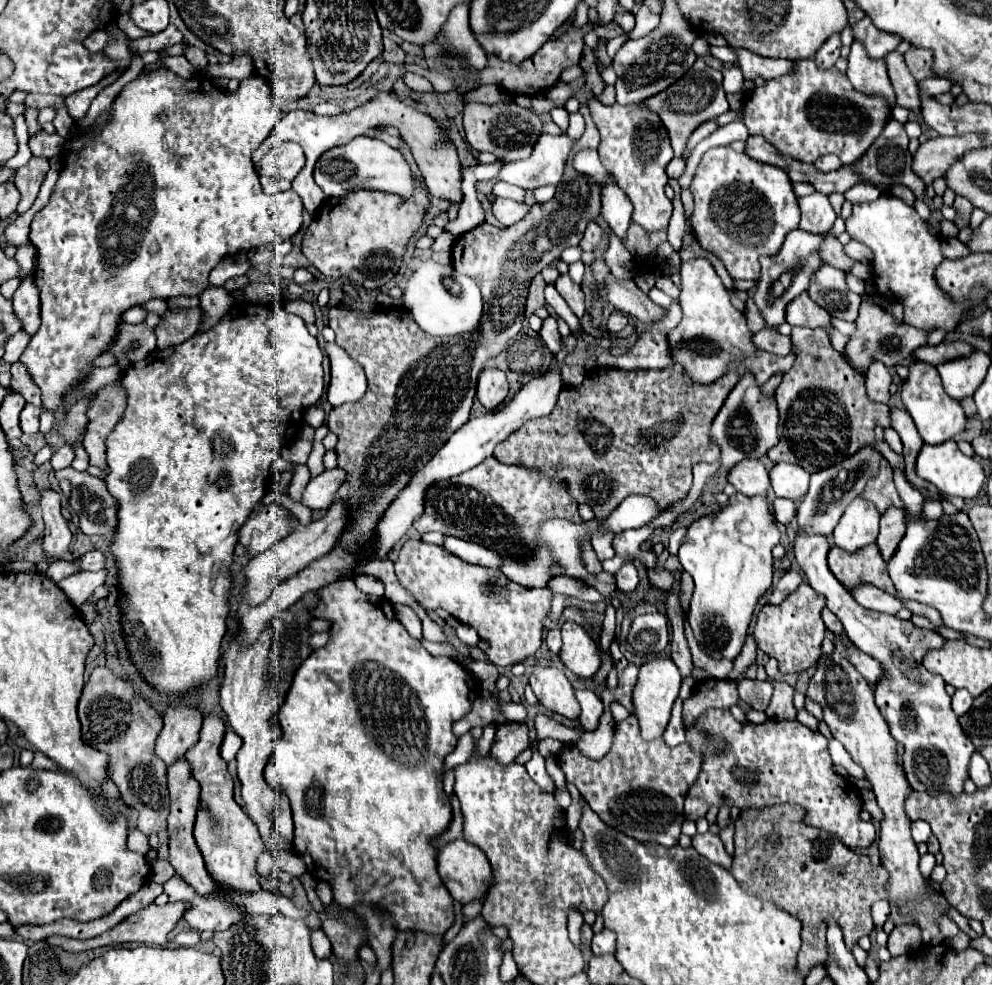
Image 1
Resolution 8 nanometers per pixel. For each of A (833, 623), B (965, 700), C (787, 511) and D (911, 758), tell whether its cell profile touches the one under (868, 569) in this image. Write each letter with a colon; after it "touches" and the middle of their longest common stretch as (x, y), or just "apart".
A: apart
B: apart
C: apart
D: touches (833, 572)

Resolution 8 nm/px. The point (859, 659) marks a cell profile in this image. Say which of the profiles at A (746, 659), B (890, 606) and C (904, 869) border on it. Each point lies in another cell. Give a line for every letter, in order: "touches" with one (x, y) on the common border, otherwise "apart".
A: apart
B: apart
C: touches (853, 664)

